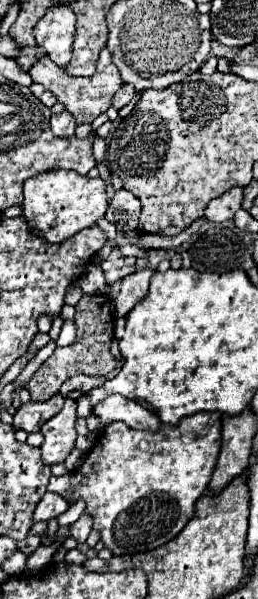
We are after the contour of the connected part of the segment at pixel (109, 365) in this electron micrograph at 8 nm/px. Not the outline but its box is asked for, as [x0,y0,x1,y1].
[26,296,118,402]

